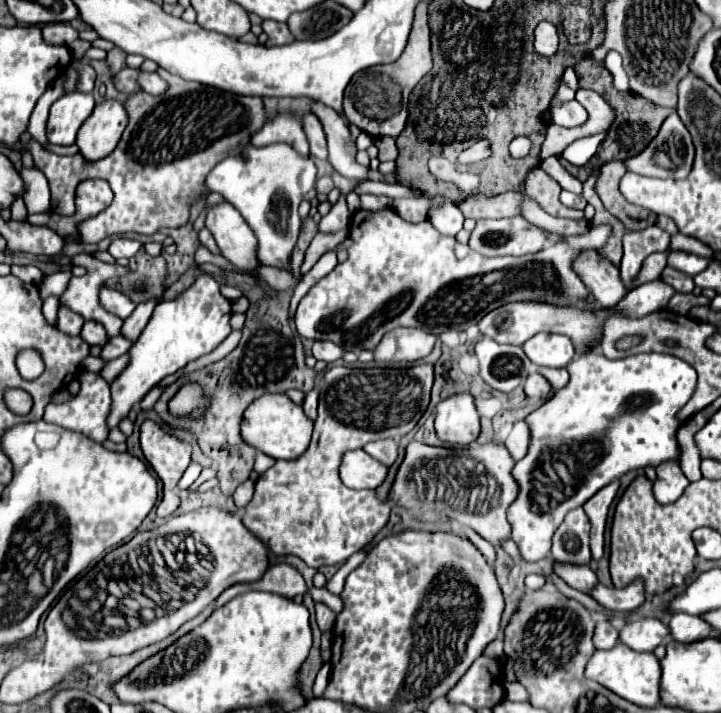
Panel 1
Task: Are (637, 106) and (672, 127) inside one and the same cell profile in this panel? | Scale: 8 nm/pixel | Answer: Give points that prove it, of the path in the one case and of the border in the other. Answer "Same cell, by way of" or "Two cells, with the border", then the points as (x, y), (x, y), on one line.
Two cells, with the border (623, 160), (641, 153), (648, 146), (648, 143), (656, 137), (664, 119), (674, 111)

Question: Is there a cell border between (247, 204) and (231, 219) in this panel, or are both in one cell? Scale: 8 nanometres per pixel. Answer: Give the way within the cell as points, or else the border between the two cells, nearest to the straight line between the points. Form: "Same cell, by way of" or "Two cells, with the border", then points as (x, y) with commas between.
Two cells, with the border (226, 202), (238, 209), (246, 223), (251, 227), (251, 230), (254, 231), (254, 235), (258, 240), (257, 254), (261, 264)

